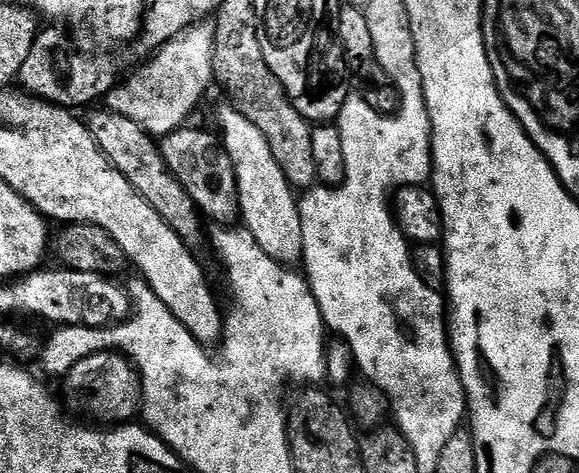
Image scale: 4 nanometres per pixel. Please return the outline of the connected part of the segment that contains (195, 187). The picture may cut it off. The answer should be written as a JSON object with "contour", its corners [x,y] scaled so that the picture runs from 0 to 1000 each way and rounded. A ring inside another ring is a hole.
{"contour":[[[316,266],[278,290],[280,334],[304,385],[332,419],[337,440],[370,478],[397,478],[413,463],[411,395],[401,347],[375,285],[361,288],[330,266]]]}

